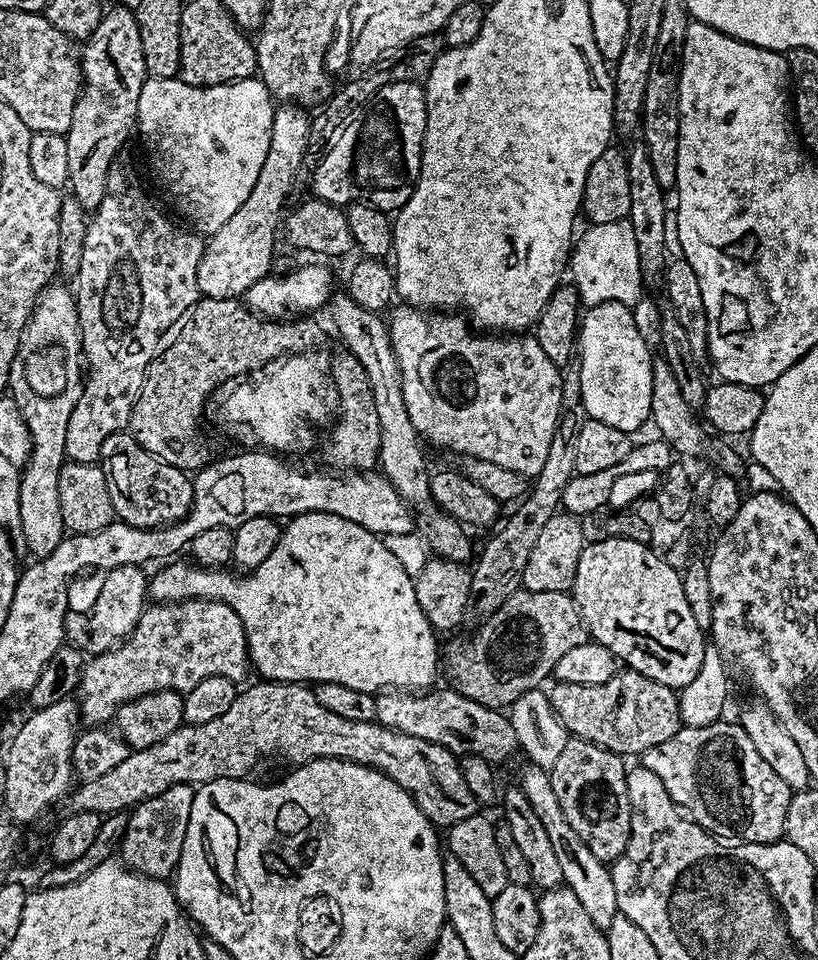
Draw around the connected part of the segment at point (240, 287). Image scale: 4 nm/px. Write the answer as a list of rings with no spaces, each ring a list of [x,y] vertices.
[[[277,107],[272,114],[270,150],[266,154],[266,162],[262,162],[258,182],[254,182],[254,190],[250,190],[250,198],[246,198],[246,202],[242,202],[242,206],[238,206],[238,211],[230,217],[230,222],[226,222],[226,226],[222,226],[207,237],[204,253],[196,267],[196,285],[201,297],[210,300],[234,300],[243,297],[250,290],[250,286],[254,286],[254,282],[258,282],[273,271],[272,247],[276,244],[275,232],[278,232],[278,225],[281,223],[282,213],[285,211],[284,202],[287,200],[288,190],[296,178],[296,171],[299,170],[300,163],[306,160],[310,123],[309,113],[304,113],[307,111],[303,107],[280,107]]]

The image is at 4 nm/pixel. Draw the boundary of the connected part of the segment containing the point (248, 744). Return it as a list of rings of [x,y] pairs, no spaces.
[[[275,680],[259,683],[250,685],[245,692],[244,689],[237,691],[230,708],[221,717],[213,718],[201,725],[183,723],[178,730],[174,730],[174,734],[170,734],[170,738],[162,738],[162,742],[154,746],[132,750],[126,760],[119,762],[114,769],[94,781],[81,783],[71,793],[71,811],[111,814],[131,810],[142,801],[162,794],[162,790],[175,784],[199,786],[209,784],[211,780],[238,780],[247,777],[248,771],[259,760],[264,760],[267,756],[277,756],[278,759],[285,760],[288,766],[308,764],[311,760],[322,758],[334,758],[352,760],[355,764],[376,768],[389,776],[395,784],[402,786],[402,790],[411,794],[422,814],[426,814],[426,818],[437,826],[451,826],[477,815],[478,801],[463,778],[459,759],[449,748],[426,742],[426,738],[414,738],[414,734],[396,732],[393,728],[370,720],[338,718],[338,714],[330,714],[330,710],[326,710],[326,706],[318,702],[315,691],[303,683]]]

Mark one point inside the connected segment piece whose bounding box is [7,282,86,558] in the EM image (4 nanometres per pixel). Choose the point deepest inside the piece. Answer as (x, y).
(46, 379)

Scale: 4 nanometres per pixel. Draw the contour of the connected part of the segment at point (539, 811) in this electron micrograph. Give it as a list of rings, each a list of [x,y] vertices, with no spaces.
[[[533,764],[526,766],[522,772],[521,781],[519,780],[520,787],[526,794],[526,798],[529,798],[534,812],[541,819],[546,834],[549,835],[550,842],[553,843],[554,854],[561,863],[564,884],[576,894],[596,928],[603,932],[607,931],[614,917],[619,913],[612,873],[602,860],[594,857],[586,842],[579,838],[574,828],[570,826],[570,822],[566,821],[562,808],[558,805],[557,795],[550,785],[548,772]]]

